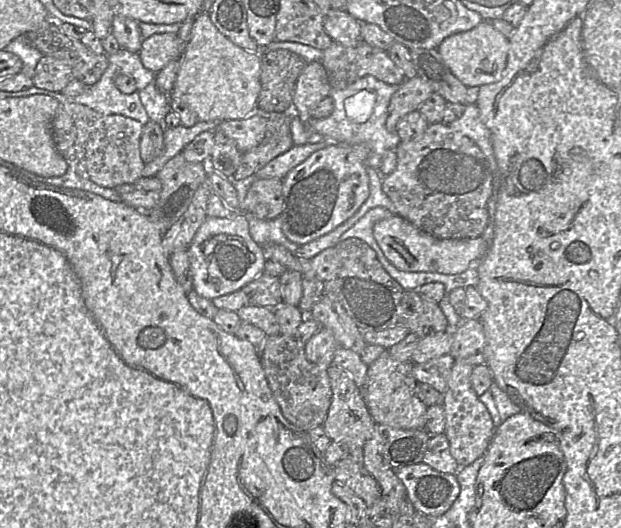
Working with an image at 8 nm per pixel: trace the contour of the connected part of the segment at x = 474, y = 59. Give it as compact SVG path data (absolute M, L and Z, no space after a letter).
M485 20L470 30L445 38L437 47L451 72L467 87L482 86L499 81L506 68L509 38Z

